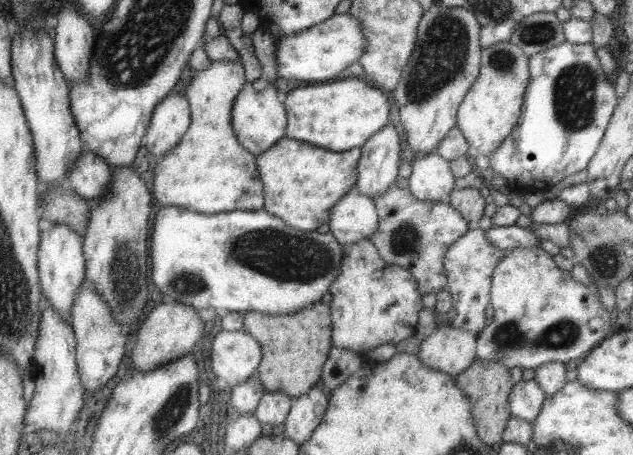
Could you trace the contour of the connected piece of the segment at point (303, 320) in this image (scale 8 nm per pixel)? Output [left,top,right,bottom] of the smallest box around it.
[243,301,333,399]

